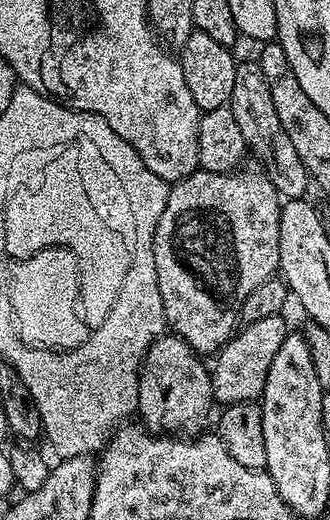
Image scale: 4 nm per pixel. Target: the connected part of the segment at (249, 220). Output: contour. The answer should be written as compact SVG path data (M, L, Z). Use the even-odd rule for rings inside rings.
M241 167L230 172L197 170L168 188L166 210L158 218L152 239L154 266L158 266L158 290L162 290L164 319L171 331L182 337L198 354L219 353L237 331L240 304L257 286L273 279L280 267L278 230L282 197L259 167Z

